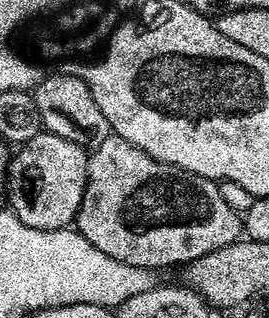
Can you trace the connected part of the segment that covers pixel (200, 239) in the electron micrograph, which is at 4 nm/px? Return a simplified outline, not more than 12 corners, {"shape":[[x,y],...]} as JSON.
{"shape":[[115,133],[74,227],[131,267],[237,242],[220,183]]}

